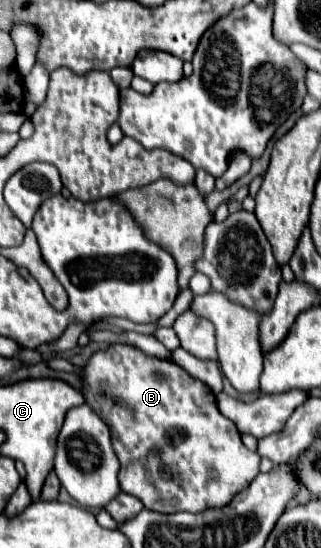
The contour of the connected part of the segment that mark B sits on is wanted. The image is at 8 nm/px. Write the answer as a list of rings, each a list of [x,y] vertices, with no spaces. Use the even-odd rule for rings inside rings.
[[[127,343],[109,345],[105,351],[95,351],[85,367],[75,367],[67,359],[53,359],[53,369],[75,373],[83,381],[83,397],[97,415],[109,425],[113,449],[121,461],[119,483],[125,493],[139,497],[145,509],[161,513],[177,511],[205,511],[211,507],[225,507],[237,493],[241,493],[259,473],[259,455],[249,451],[233,421],[221,415],[213,391],[199,379],[193,379],[185,369],[171,359],[145,355],[139,347]]]

